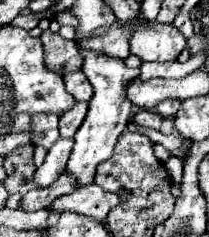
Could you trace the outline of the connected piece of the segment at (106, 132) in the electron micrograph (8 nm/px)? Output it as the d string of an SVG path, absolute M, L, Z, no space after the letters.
M82 50L82 56L84 56L82 72L90 80L90 84L94 88L94 96L90 100L88 114L74 136L74 148L72 148L68 166L66 166L66 172L74 174L78 178L78 186L92 184L96 166L112 156L114 144L116 144L118 136L124 132L124 126L128 124L130 112L132 112L132 102L128 102L128 94L126 94L128 82L136 80L140 74L138 68L128 68L124 60L112 58L112 56L96 52L96 50Z

